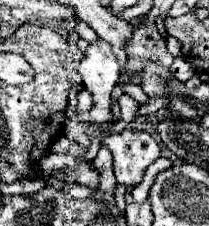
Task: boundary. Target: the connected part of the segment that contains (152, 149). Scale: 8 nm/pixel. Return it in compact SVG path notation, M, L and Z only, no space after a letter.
M126 128L118 134L102 140L102 146L108 146L114 156L114 174L120 186L126 190L142 184L146 168L158 160L160 144L154 136L144 130Z

